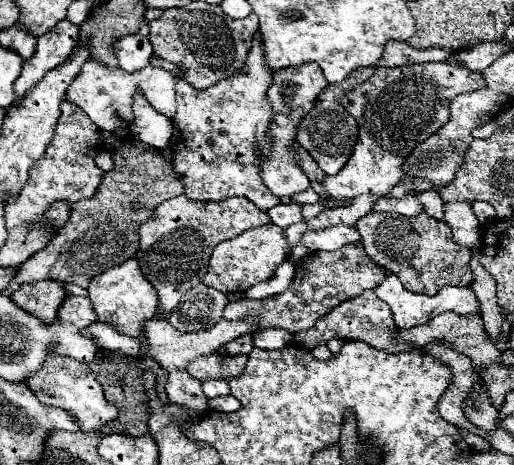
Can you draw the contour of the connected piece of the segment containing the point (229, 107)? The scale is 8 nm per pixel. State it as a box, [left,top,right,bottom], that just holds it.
[170,32,280,210]

